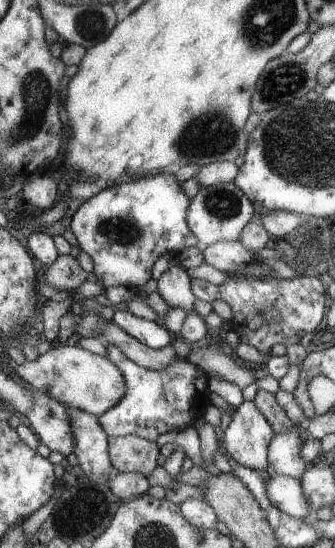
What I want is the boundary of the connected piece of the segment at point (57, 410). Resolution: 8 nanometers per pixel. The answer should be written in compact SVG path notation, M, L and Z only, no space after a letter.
M31 388L36 395L36 406L27 415L29 427L37 434L40 443L44 443L51 451L57 451L65 458L73 453L73 435L71 421L67 415L66 405L51 399L47 393Z

